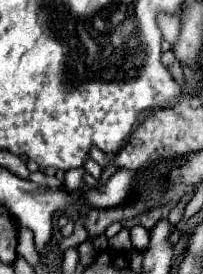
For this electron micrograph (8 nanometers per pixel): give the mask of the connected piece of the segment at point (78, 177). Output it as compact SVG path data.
M82 167L68 169L68 171L64 173L64 187L70 189L70 191L80 189L80 185L82 185L82 175L84 175L84 173L86 173L86 171L84 171Z

